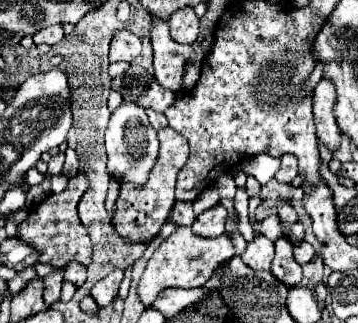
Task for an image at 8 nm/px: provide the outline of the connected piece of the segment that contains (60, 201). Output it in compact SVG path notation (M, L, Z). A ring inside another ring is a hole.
M83 173L75 175L73 179L69 179L65 191L57 195L49 195L45 201L31 207L29 217L19 225L17 229L19 239L29 241L35 249L43 253L41 263L49 263L59 269L63 269L69 261L79 261L83 265L91 263L91 239L87 235L87 229L81 225L77 217L77 203L81 195L87 191L87 187L89 185L87 185L85 175Z

